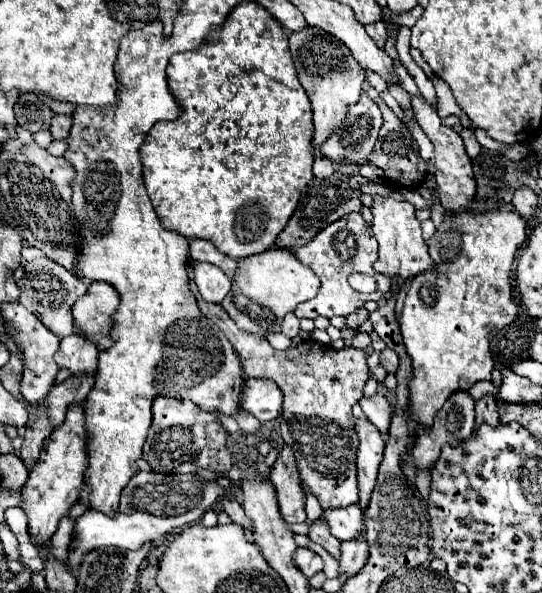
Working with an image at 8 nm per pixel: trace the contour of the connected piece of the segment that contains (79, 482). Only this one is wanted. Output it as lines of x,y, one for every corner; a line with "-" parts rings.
74,403
64,423
54,429
52,437
44,445
36,465
30,469
30,477
22,489
24,505
18,505
28,517
28,533
34,545
46,545
46,541
56,533
60,519
76,503
80,489
84,487
84,471
88,465
88,453
84,451
84,405

